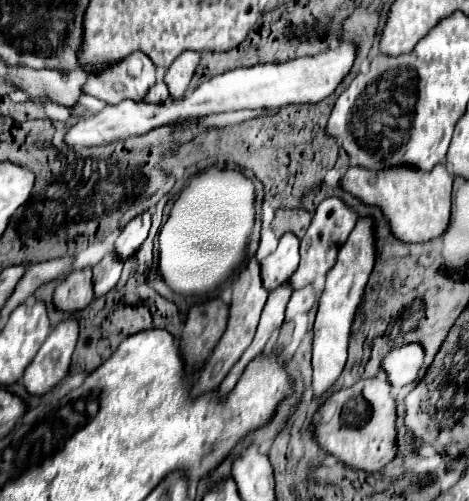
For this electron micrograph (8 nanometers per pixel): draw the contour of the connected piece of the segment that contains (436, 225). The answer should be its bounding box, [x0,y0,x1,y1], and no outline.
[342,164,452,244]

